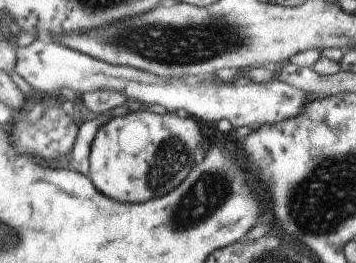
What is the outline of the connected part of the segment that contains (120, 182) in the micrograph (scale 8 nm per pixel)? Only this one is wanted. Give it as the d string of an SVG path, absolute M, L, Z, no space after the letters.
M148 110L128 112L104 123L90 147L89 178L106 197L123 203L148 202L180 186L196 164L196 150L202 146L202 130L190 114L180 117Z

